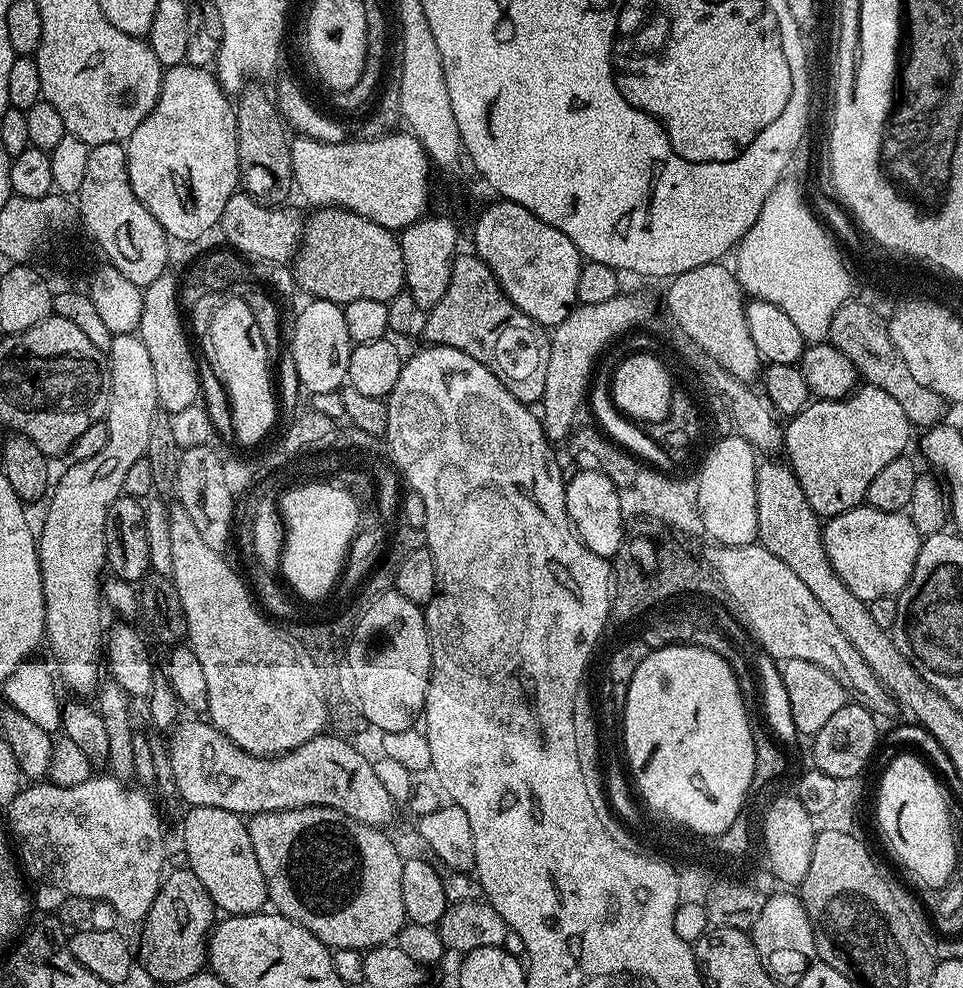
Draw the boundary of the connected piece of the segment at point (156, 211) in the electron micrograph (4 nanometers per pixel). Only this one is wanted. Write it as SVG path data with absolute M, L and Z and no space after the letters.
M185 62L164 72L164 81L160 83L158 102L154 106L154 110L150 110L150 114L144 119L142 126L138 126L138 130L134 130L134 134L130 134L130 138L126 142L126 151L128 153L130 186L134 186L134 194L138 194L138 202L142 202L142 206L146 206L146 210L150 210L150 214L154 214L154 218L158 218L162 230L173 241L202 239L211 228L215 229L219 225L222 218L222 210L226 210L226 202L230 202L230 198L237 195L241 179L238 138L236 137L236 110L229 93L221 88L220 81L207 68L195 68L193 64Z

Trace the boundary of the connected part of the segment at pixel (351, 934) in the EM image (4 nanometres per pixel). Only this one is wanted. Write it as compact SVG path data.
M333 808L258 812L247 826L275 911L310 930L332 950L378 948L399 937L406 923L402 906L405 857L392 845L387 831L359 824Z

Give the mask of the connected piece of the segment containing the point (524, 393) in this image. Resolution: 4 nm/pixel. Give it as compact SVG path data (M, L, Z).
M460 254L453 260L450 286L446 294L442 294L440 301L427 313L422 336L423 339L428 339L425 341L429 345L441 344L470 354L470 358L482 362L482 366L486 366L496 377L503 380L506 390L524 404L532 406L535 405L535 400L536 403L543 401L546 386L544 365L550 362L549 333L543 324L534 322L510 302L508 295L500 289L490 266L486 266L486 262L482 262L479 256Z

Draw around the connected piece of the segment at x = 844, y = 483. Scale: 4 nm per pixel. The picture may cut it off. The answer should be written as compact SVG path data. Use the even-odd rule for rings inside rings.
M865 383L842 400L813 399L797 416L787 421L784 430L783 455L802 486L802 494L806 494L806 502L821 518L831 518L851 508L859 508L868 499L870 482L874 482L879 472L894 458L905 455L909 451L908 439L914 433L902 406L886 394L886 390L878 390L873 384Z

